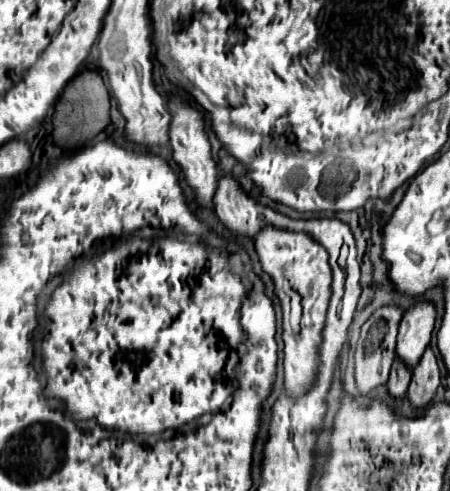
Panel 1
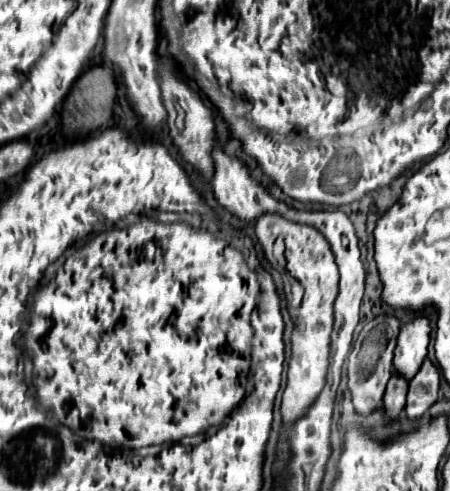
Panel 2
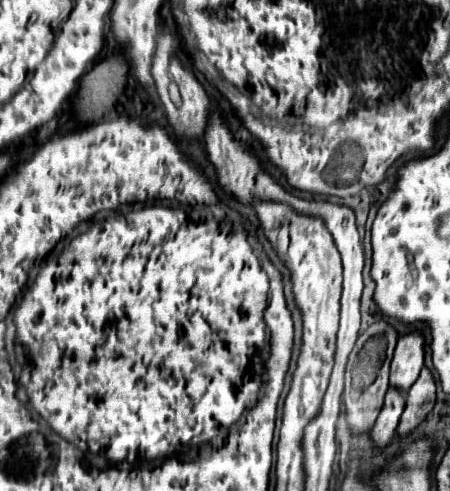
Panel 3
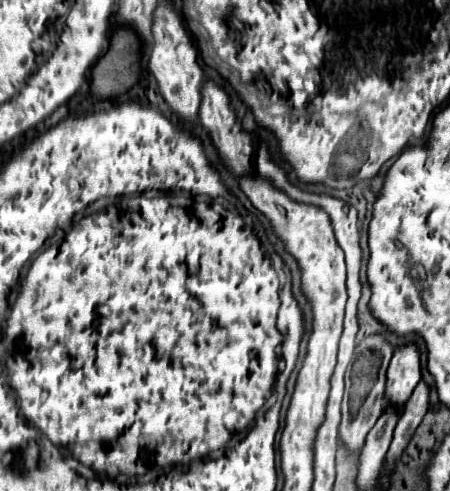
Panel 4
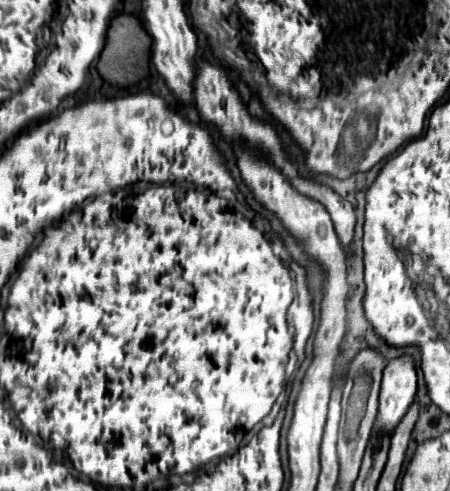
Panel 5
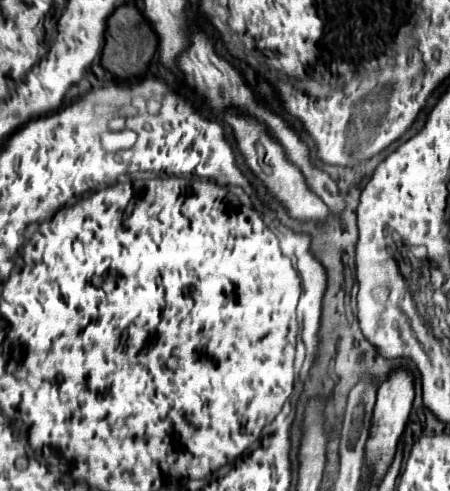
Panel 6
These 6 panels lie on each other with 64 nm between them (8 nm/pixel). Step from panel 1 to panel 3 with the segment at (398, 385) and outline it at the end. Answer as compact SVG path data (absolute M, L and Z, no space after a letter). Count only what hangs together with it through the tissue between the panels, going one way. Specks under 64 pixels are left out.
M390 388L388 394L386 394L384 408L382 408L374 428L370 430L370 438L372 438L372 444L374 444L376 450L386 448L388 442L392 440L402 410L404 410L404 394L394 390L394 388Z

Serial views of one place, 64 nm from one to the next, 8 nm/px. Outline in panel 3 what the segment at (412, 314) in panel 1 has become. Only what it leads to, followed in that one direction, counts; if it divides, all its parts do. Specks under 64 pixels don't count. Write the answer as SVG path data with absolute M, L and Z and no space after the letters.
M408 334L398 340L390 366L390 386L408 392L424 366L424 340L420 334Z

